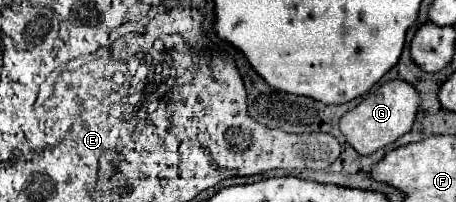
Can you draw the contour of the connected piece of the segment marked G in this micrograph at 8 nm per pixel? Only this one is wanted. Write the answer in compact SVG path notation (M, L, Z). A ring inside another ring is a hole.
M391 80L385 82L377 92L371 92L359 106L349 110L341 122L339 128L345 136L345 140L359 152L359 154L373 154L379 148L389 146L403 134L407 134L415 122L415 116L421 108L421 96L413 88L413 84L405 80Z

